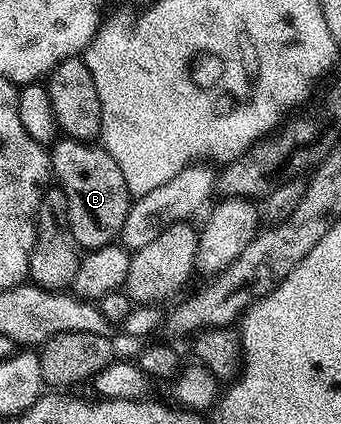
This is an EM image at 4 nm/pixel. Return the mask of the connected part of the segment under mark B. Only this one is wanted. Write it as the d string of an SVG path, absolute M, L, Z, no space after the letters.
M57 138L50 147L50 171L55 182L66 193L70 233L82 249L93 251L120 238L120 230L134 200L132 190L103 145L83 139Z

